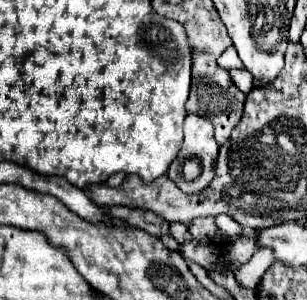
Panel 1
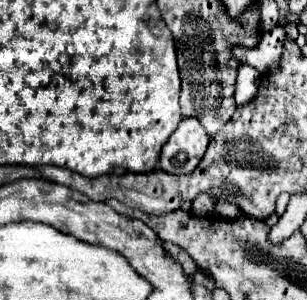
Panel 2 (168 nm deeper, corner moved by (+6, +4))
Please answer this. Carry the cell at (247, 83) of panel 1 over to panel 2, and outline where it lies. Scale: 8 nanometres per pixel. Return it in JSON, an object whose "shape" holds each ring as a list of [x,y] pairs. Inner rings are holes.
{"shape":[[[241,66],[239,74],[237,74],[237,88],[235,88],[235,102],[247,104],[251,102],[251,98],[257,94],[257,70],[253,70],[251,66]]]}

